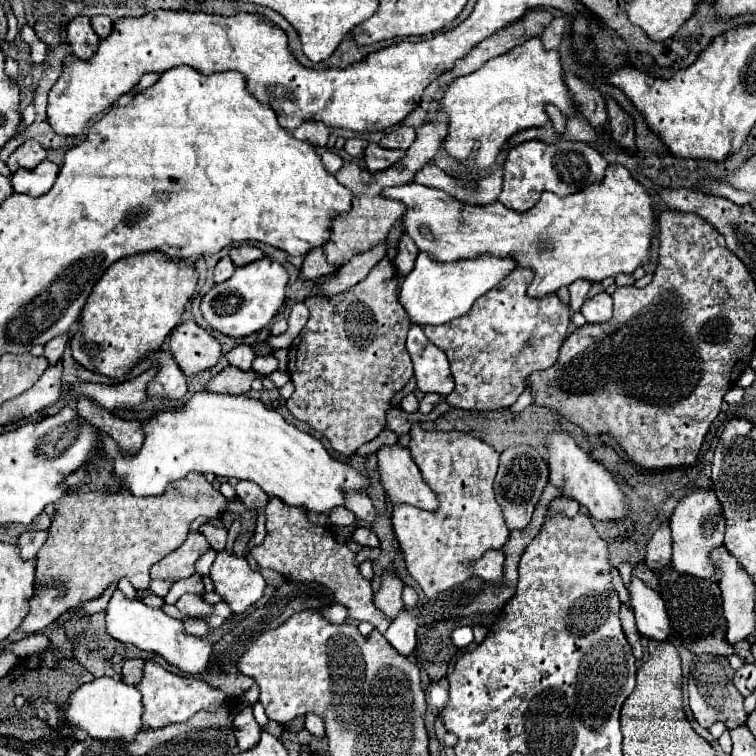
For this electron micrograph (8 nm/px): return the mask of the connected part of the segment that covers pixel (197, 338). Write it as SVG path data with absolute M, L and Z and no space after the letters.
M186 320L170 334L170 352L186 376L212 368L220 358L220 342L194 320Z

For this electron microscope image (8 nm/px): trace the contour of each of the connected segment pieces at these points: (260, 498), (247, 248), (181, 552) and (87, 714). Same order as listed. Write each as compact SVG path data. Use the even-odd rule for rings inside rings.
M238 482L236 484L236 496L248 510L260 510L270 500L256 484L252 482Z
M240 244L240 246L234 246L230 250L230 258L236 266L246 266L258 258L262 258L262 250L256 248L256 246L250 246L250 244Z
M188 532L188 538L184 540L184 544L174 550L172 554L168 554L166 558L162 558L160 562L156 562L150 570L150 578L152 580L184 580L190 578L196 570L194 564L196 560L208 550L208 540L202 532Z
M108 676L82 684L76 692L72 692L66 706L66 720L72 726L88 732L92 738L124 740L126 744L132 744L136 734L142 730L142 714L144 706L140 690L136 686L128 686Z

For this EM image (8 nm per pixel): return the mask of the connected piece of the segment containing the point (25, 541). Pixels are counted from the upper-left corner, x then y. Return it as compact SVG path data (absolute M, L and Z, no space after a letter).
M36 530L24 532L24 534L20 536L20 542L18 542L20 558L22 558L22 560L34 560L38 548L46 542L46 538L48 538L46 532L36 532Z

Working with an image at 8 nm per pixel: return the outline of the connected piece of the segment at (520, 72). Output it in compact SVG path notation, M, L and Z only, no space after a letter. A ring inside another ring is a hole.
M532 38L520 46L514 46L508 54L492 58L482 68L472 74L456 78L444 94L440 106L450 116L448 136L444 140L444 150L458 162L472 154L472 146L478 144L480 150L474 156L476 166L490 168L506 144L506 140L526 128L544 126L548 122L546 104L554 104L564 116L576 114L576 104L572 102L568 88L562 80L560 56L556 50L544 50L540 38Z

